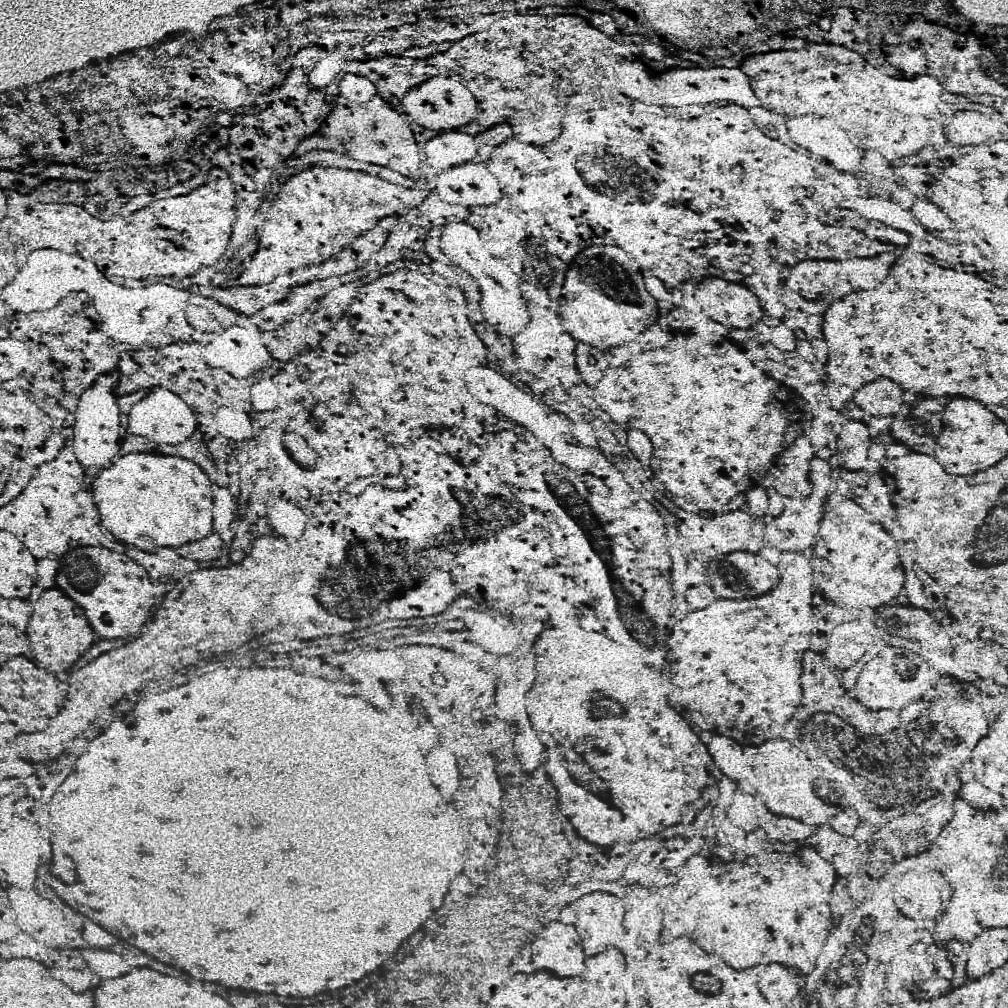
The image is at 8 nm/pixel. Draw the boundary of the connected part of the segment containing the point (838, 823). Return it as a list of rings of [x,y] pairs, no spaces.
[[[850,809],[840,811],[840,813],[830,821],[830,827],[832,827],[836,833],[844,835],[844,837],[852,837],[852,833],[854,833],[854,829],[856,829],[858,825],[860,825],[860,819],[858,819],[858,815],[856,815],[854,811],[850,811]]]

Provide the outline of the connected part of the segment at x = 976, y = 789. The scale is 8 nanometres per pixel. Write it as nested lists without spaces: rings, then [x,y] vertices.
[[[976,781],[962,785],[960,799],[964,803],[968,803],[972,809],[996,809],[996,807],[1000,807],[1000,795],[992,795]]]

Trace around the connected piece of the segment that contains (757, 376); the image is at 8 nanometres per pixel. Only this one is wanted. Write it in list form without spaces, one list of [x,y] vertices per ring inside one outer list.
[[[678,335],[668,347],[650,351],[634,363],[610,371],[594,387],[596,403],[626,431],[644,431],[654,449],[654,465],[660,471],[660,481],[666,489],[690,503],[700,511],[724,513],[726,505],[739,495],[745,495],[753,484],[779,461],[784,448],[784,433],[793,414],[798,411],[795,403],[785,401],[788,390],[781,386],[774,375],[754,367],[742,351],[728,341],[706,341],[690,335]]]

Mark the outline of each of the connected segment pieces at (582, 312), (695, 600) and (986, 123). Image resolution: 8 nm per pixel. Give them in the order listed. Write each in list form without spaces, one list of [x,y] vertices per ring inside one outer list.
[[[614,245],[582,249],[568,265],[564,289],[566,301],[560,325],[572,339],[594,351],[608,351],[634,341],[642,329],[656,323],[660,317],[660,305],[646,291],[640,269]]]
[[[708,583],[692,587],[688,591],[688,597],[686,597],[686,601],[690,603],[692,609],[706,609],[712,603],[712,599],[714,599],[714,591],[712,591],[712,587]]]
[[[958,111],[946,127],[946,137],[954,147],[988,143],[996,133],[996,125],[976,111]]]

